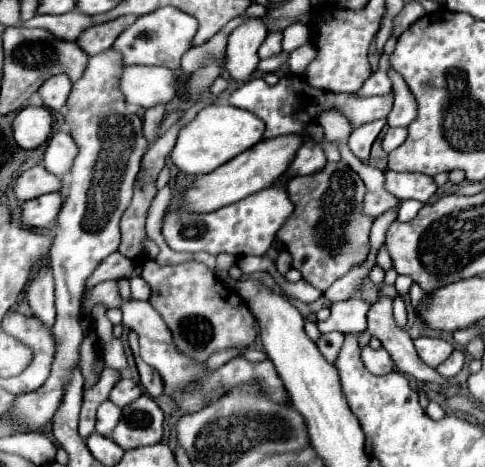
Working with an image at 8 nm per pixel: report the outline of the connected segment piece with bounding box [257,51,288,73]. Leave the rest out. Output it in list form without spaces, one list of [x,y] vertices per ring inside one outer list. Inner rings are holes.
[[[284,51],[277,56],[261,59],[258,64],[258,69],[262,72],[269,73],[277,71],[282,64],[284,64],[288,59],[288,54]]]

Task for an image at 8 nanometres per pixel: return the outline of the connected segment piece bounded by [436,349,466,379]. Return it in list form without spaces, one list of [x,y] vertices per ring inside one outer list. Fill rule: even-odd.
[[[456,349],[450,359],[446,359],[446,363],[442,363],[442,367],[436,367],[436,371],[442,375],[442,377],[454,377],[456,373],[460,373],[460,369],[464,367],[464,361],[466,361],[466,353],[462,349]]]

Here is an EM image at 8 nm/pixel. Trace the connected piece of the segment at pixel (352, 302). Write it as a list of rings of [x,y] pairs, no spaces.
[[[349,299],[330,306],[331,314],[326,321],[317,321],[321,333],[339,331],[362,333],[367,329],[367,312],[371,303],[361,299]]]

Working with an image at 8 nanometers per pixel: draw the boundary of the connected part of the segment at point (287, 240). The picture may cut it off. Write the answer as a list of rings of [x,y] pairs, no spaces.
[[[342,161],[328,163],[324,171],[310,177],[292,177],[288,181],[288,195],[294,203],[294,215],[278,231],[278,241],[284,243],[286,251],[292,255],[292,267],[302,273],[302,279],[322,293],[340,277],[344,277],[352,267],[362,265],[370,253],[370,227],[374,219],[364,213],[366,187],[362,179]]]

